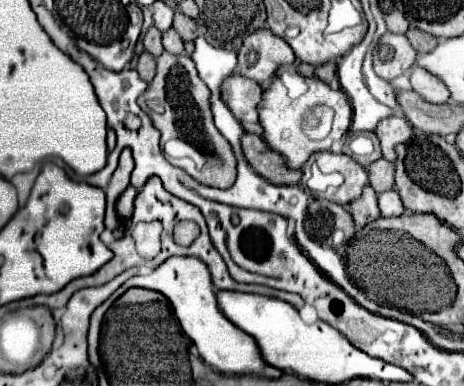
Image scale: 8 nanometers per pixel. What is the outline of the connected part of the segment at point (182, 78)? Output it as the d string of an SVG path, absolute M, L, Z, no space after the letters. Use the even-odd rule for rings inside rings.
M164 51L156 59L156 63L158 63L156 75L154 75L152 83L148 85L148 89L140 95L138 103L144 109L144 113L152 119L154 127L162 133L162 143L166 143L168 139L190 141L200 151L204 151L204 155L208 157L208 163L204 165L204 169L200 169L196 181L202 185L208 185L208 187L218 187L218 189L232 187L232 183L236 181L236 159L230 149L230 143L214 127L212 113L210 113L210 101L208 101L210 91L198 77L194 61L186 53L172 55L172 53ZM186 67L190 67L190 71ZM152 99L158 99L162 103L164 113L156 113L146 105L146 101L152 101Z

